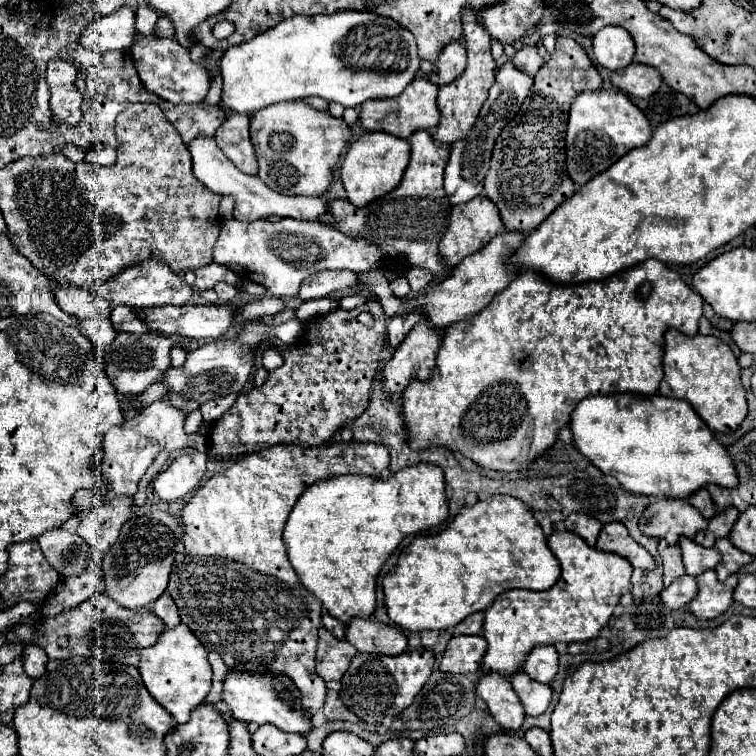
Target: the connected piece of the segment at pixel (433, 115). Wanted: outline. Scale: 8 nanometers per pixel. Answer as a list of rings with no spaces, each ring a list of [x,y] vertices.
[[[415,77],[403,91],[393,99],[371,99],[361,105],[359,121],[367,131],[387,131],[401,139],[409,139],[419,129],[435,129],[439,123],[439,107],[437,107],[437,91],[439,87],[433,85],[425,77]]]

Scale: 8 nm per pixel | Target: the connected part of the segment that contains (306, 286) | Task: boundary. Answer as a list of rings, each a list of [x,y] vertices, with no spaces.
[[[319,271],[319,273],[307,277],[301,283],[299,297],[303,301],[321,299],[321,297],[327,297],[329,293],[333,293],[333,291],[351,287],[353,283],[357,283],[357,273],[349,273],[349,271]]]

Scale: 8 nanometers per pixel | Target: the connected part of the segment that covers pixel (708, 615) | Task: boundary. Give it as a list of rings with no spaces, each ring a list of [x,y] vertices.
[[[709,569],[697,577],[697,585],[699,593],[689,603],[691,613],[697,619],[715,619],[733,603],[733,587],[737,585],[737,577],[729,575],[727,581],[721,583],[717,581],[715,571]]]

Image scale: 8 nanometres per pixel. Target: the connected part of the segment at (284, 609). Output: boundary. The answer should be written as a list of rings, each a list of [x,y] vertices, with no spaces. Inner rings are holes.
[[[333,441],[333,443],[327,443],[327,445],[321,445],[321,447],[299,447],[299,445],[291,445],[291,443],[281,443],[281,445],[273,445],[273,447],[267,447],[263,451],[255,451],[255,453],[247,453],[243,455],[243,463],[233,463],[227,471],[221,471],[221,473],[215,473],[213,477],[209,477],[205,481],[205,485],[201,485],[201,489],[195,491],[193,499],[189,499],[183,507],[183,513],[181,513],[181,523],[183,523],[183,543],[185,543],[185,557],[183,557],[183,563],[179,565],[173,565],[173,571],[171,571],[171,579],[169,579],[169,587],[167,587],[167,593],[173,597],[173,601],[177,603],[179,607],[179,615],[181,615],[181,623],[187,625],[195,637],[209,649],[217,651],[221,655],[221,659],[225,661],[225,665],[229,669],[233,667],[245,667],[245,671],[257,671],[257,667],[261,669],[271,669],[271,671],[281,671],[285,675],[289,675],[297,689],[301,691],[303,695],[303,709],[305,709],[305,717],[311,719],[321,707],[323,707],[323,701],[325,701],[325,693],[327,693],[327,687],[325,687],[325,681],[315,673],[315,651],[317,651],[317,629],[321,625],[321,601],[317,597],[313,597],[299,581],[299,575],[295,573],[295,569],[291,567],[289,559],[287,559],[287,553],[285,553],[285,545],[283,545],[283,525],[295,505],[295,501],[299,499],[299,495],[309,487],[313,485],[315,481],[319,479],[327,479],[327,477],[335,477],[335,475],[345,475],[345,473],[353,473],[353,475],[369,475],[369,477],[379,477],[381,471],[389,467],[389,449],[381,443],[373,443],[373,441],[367,441],[367,443],[361,443],[361,441]]]

